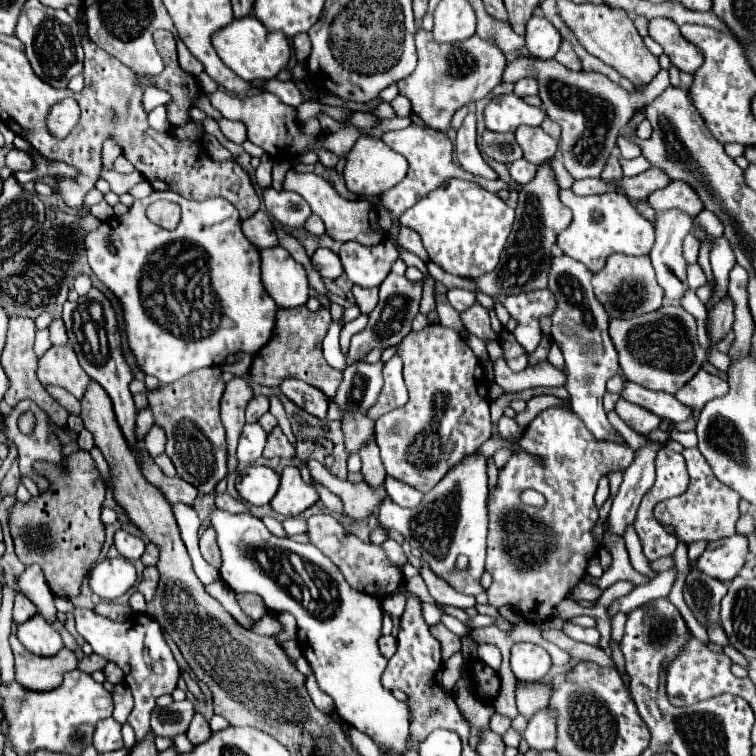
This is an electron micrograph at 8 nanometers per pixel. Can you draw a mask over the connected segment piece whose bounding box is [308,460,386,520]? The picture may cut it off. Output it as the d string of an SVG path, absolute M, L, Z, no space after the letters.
M310 460L308 466L310 466L312 478L324 484L328 490L332 490L342 500L344 512L354 520L366 520L368 516L372 516L380 500L386 498L384 484L374 488L374 486L368 486L368 482L352 484L348 480L338 480L318 460Z

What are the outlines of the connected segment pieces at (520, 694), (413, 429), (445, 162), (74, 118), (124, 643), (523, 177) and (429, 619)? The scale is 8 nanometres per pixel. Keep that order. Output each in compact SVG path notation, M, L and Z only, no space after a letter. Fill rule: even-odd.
M516 680L518 712L524 714L526 718L530 718L536 710L548 706L550 694L552 694L552 686L548 686L548 684L542 684L542 682L528 684L524 680Z
M428 324L422 332L408 334L398 344L398 354L404 362L404 382L410 400L402 408L394 408L376 420L376 444L380 448L386 474L426 494L446 476L446 472L456 462L460 462L466 454L478 450L490 438L492 422L488 404L488 382L472 348L462 340L458 332L440 324Z
M410 124L404 130L384 132L382 134L382 142L386 142L392 150L396 150L398 154L402 154L408 160L406 178L400 184L396 184L394 188L390 188L390 190L386 190L382 194L382 210L380 210L380 218L378 218L378 224L380 224L382 232L388 232L390 224L392 224L392 218L398 218L406 208L414 206L420 198L424 198L428 192L438 188L450 176L458 176L458 178L466 178L466 180L478 182L482 188L486 188L490 192L498 192L498 190L502 189L508 191L519 190L519 186L516 184L504 184L502 180L484 180L484 178L468 174L466 170L462 170L462 166L456 166L454 160L452 160L452 142L444 132L432 130L432 128L420 128L416 124ZM384 208L388 212L384 212Z
M64 98L50 108L48 118L46 118L46 126L52 136L66 138L78 120L80 120L78 102L74 98Z
M54 598L58 612L72 612L76 620L78 634L92 646L92 650L106 658L108 662L114 662L124 672L124 682L132 690L134 708L128 716L127 722L136 732L136 740L142 740L146 732L150 730L150 717L152 708L156 706L156 698L162 694L172 694L180 680L180 668L178 662L172 656L172 650L164 640L160 632L160 624L150 618L148 614L134 614L126 622L114 622L108 618L102 618L86 608L76 608L70 600Z
M520 158L520 160L516 160L516 162L510 164L510 176L512 176L512 180L514 180L516 184L520 184L520 186L528 184L528 182L534 178L536 170L538 170L538 166L526 162L524 158Z
M421 602L424 611L422 611L425 622L429 626L434 626L440 622L442 612L434 604Z

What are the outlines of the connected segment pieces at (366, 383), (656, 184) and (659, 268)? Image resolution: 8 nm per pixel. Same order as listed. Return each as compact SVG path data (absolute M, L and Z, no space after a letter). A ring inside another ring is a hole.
M356 362L352 366L348 366L344 370L344 380L340 384L340 390L334 398L334 402L344 410L344 424L346 426L352 426L352 428L360 428L360 430L344 430L344 440L346 440L346 448L350 454L358 452L360 446L372 436L372 428L374 428L374 422L366 418L366 410L370 406L376 404L380 392L382 392L382 384L384 384L384 376L382 376L382 368L384 368L384 362L376 362L376 364L368 364L368 362Z
M652 166L638 176L622 178L620 182L614 182L614 184L616 184L618 192L622 192L630 198L644 198L644 196L650 196L654 190L668 186L668 182L670 182L670 178L662 170L656 170L656 166Z
M666 210L664 214L656 212L654 228L656 228L656 242L650 250L650 260L656 270L658 284L664 288L664 296L672 302L678 302L682 298L682 294L688 290L686 260L682 258L682 242L692 230L692 218L688 218L688 214L680 214L680 210Z

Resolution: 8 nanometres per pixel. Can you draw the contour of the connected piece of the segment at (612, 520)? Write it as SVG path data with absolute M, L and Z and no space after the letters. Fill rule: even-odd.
M652 442L650 446L636 450L636 458L632 466L624 472L624 480L620 484L618 494L614 496L612 510L608 514L610 534L624 538L626 528L636 520L636 510L640 506L642 496L654 484L654 458L662 444Z

